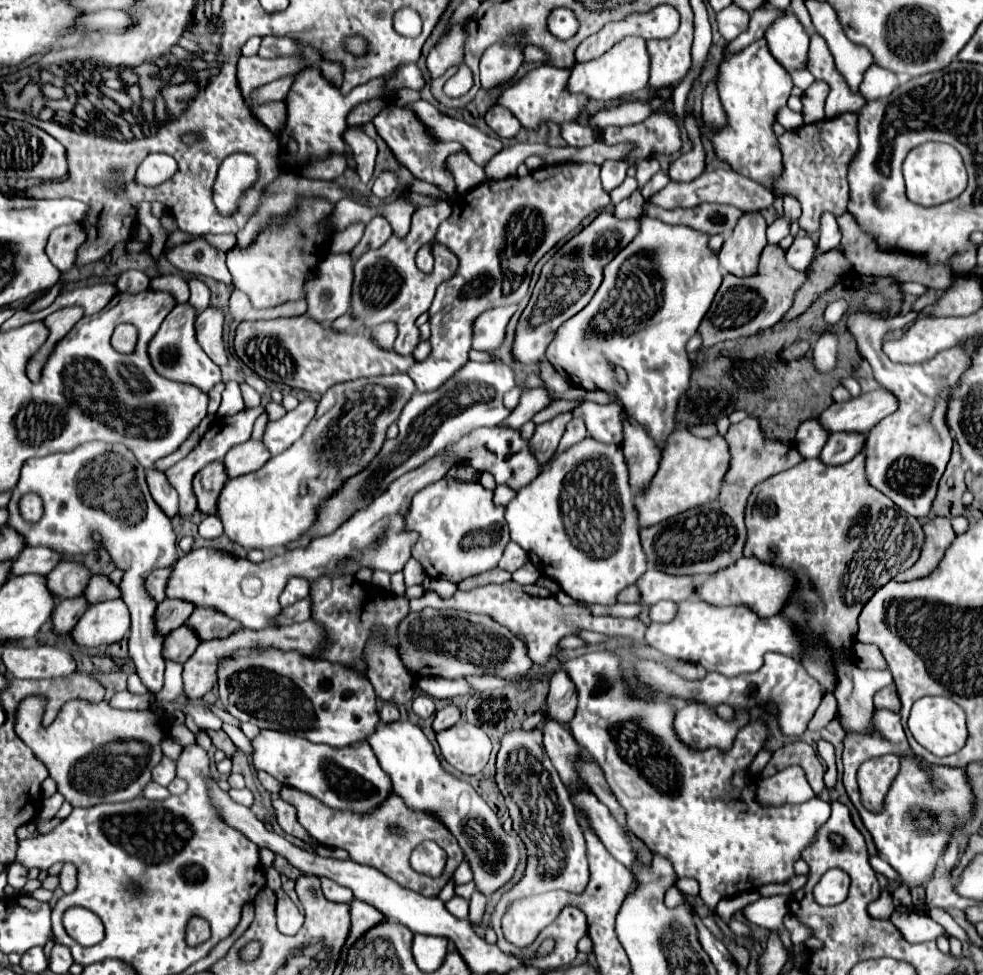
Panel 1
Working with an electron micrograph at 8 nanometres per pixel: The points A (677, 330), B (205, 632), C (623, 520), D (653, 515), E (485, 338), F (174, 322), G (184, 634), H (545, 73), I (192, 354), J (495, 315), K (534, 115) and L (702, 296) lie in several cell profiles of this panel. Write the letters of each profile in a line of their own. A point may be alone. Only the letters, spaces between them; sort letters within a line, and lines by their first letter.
A L
B
C
D
E J
F I
G
H K

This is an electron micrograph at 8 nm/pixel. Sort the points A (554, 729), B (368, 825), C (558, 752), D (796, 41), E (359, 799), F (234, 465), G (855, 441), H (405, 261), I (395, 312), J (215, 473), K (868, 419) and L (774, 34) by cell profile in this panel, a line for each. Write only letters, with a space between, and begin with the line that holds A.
A C
B
D L
E
F
G
H I
J
K

